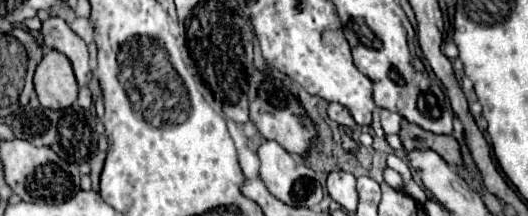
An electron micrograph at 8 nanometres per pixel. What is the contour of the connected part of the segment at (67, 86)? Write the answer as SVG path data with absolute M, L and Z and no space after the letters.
M49 51L35 69L35 93L45 109L65 109L77 99L71 63L59 51Z

